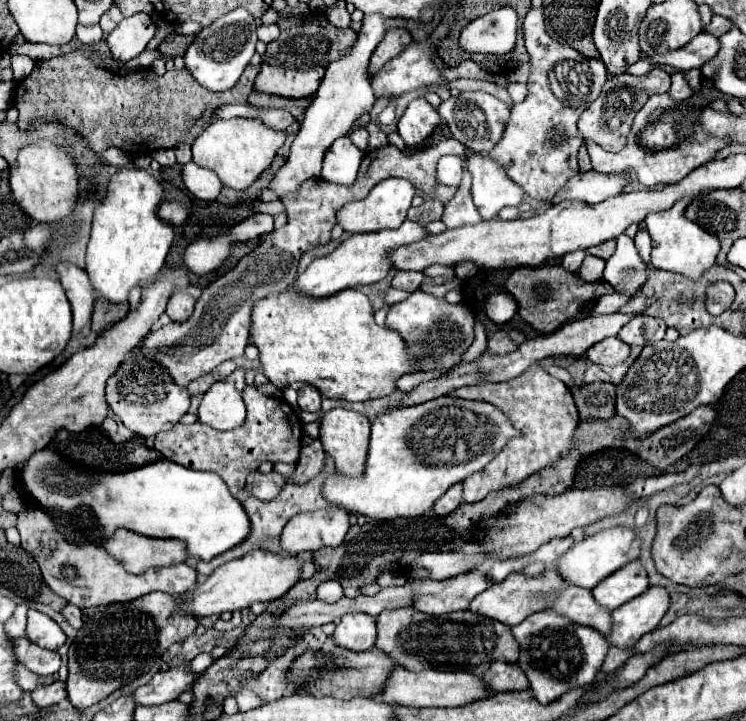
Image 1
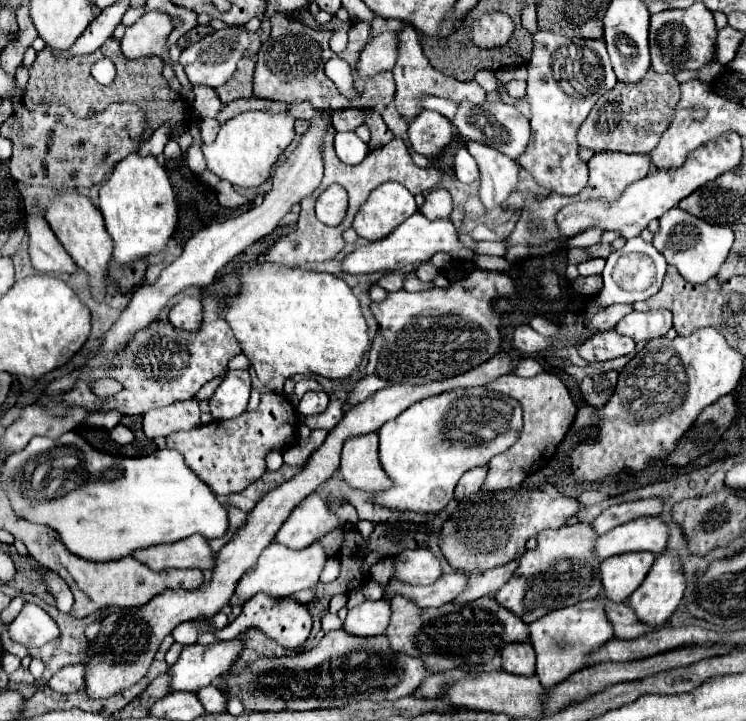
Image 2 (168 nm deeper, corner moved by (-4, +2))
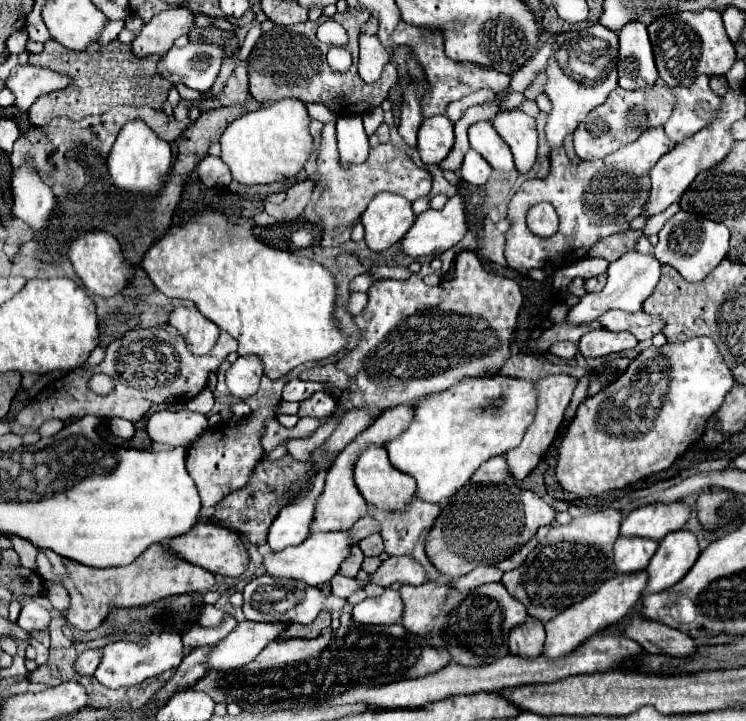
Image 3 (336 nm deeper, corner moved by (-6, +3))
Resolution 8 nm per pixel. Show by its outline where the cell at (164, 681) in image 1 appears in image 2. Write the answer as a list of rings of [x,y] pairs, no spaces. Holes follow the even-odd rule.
[[[243,635],[231,641],[217,641],[211,645],[185,647],[179,661],[169,667],[173,679],[173,691],[193,691],[211,685],[217,677],[227,673],[243,649]]]

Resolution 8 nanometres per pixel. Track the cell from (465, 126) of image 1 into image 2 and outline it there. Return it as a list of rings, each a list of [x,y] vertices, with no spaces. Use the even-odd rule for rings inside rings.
[[[463,101],[459,103],[459,111],[453,119],[453,125],[459,129],[461,137],[497,147],[501,153],[505,153],[511,159],[517,159],[523,153],[523,149],[527,149],[529,135],[531,135],[529,119],[523,117],[513,105],[507,105],[507,103],[487,103],[485,101],[483,105],[471,105],[469,101]]]

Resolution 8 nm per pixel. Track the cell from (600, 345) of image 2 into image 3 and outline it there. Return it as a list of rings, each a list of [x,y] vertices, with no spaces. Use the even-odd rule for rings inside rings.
[[[593,330],[579,340],[579,350],[585,358],[607,356],[613,352],[623,352],[635,348],[637,340],[629,332],[609,332],[609,330]]]

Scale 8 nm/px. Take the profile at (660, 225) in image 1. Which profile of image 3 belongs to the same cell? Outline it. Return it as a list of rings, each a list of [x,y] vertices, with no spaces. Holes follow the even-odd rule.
[[[679,210],[659,232],[659,242],[655,246],[655,256],[661,264],[673,266],[687,282],[703,280],[725,256],[729,250],[729,228],[725,224],[697,218],[689,212]]]

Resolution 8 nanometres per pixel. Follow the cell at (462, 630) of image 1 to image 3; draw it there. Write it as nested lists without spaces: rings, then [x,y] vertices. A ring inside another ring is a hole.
[[[429,580],[421,586],[401,586],[399,594],[405,604],[403,618],[401,618],[401,624],[405,626],[405,630],[425,638],[433,648],[447,650],[451,660],[461,666],[485,666],[503,658],[505,654],[509,654],[509,648],[505,646],[509,642],[509,632],[515,626],[521,626],[527,622],[525,606],[513,596],[509,596],[509,592],[505,592],[501,584],[483,584],[473,592],[453,592],[453,588]]]

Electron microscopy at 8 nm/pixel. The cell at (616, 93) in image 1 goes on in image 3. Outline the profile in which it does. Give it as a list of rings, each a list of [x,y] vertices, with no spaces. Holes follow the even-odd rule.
[[[657,80],[653,86],[643,88],[643,90],[623,90],[615,88],[605,104],[597,106],[587,114],[587,118],[577,126],[573,134],[575,142],[575,152],[581,160],[595,160],[595,158],[605,158],[607,154],[615,152],[617,148],[635,142],[643,132],[651,128],[663,126],[673,108],[675,108],[675,94],[673,88],[667,86],[663,80]]]

